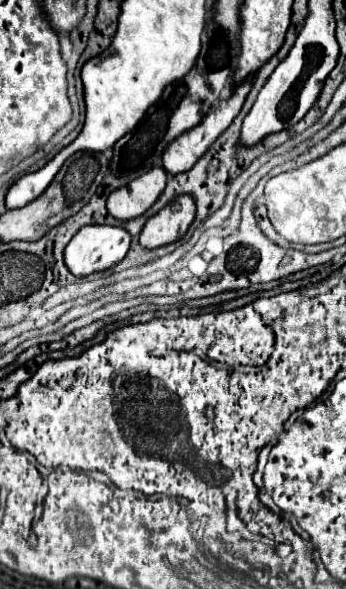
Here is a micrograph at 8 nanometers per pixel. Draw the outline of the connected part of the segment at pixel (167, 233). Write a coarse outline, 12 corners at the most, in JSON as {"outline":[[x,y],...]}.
{"outline":[[179,194],[145,222],[139,244],[149,250],[187,232],[195,200]]}

